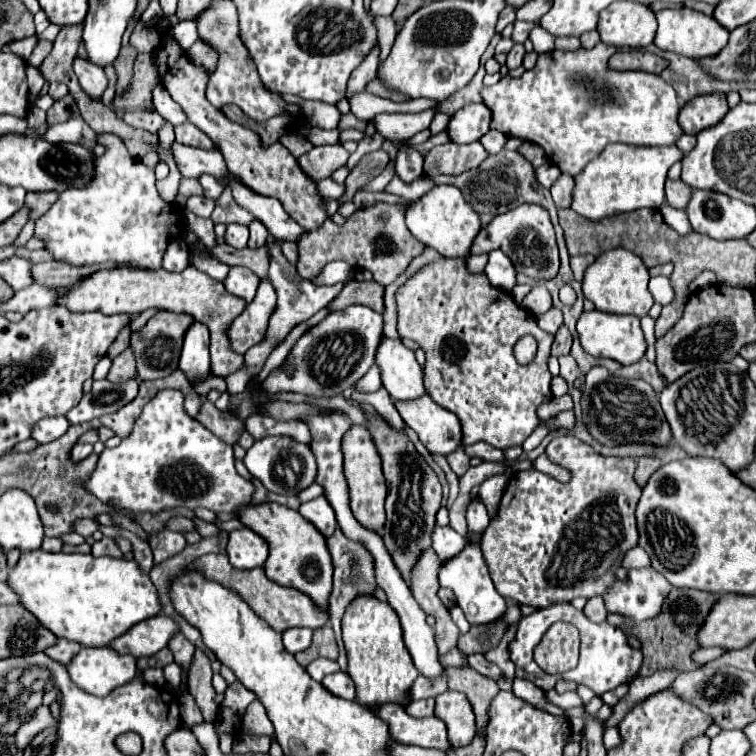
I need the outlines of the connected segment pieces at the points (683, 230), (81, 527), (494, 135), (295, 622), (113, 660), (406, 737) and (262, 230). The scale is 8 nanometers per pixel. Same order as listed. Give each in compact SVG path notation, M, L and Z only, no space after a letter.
M664 202L664 204L660 206L660 212L662 212L666 224L670 224L678 234L684 236L684 234L692 232L692 230L690 230L690 224L688 224L688 216L686 216L684 210L680 210L680 208L670 208L670 204Z
M86 518L74 522L74 530L76 530L80 536L84 536L84 538L90 538L90 536L98 530L98 526L100 526L100 524L98 524L96 520L86 520Z
M488 130L482 138L480 138L480 144L486 148L488 154L496 154L504 148L504 142L506 142L506 136L502 136L502 132L498 130Z
M206 554L198 560L194 560L194 568L198 568L206 578L216 580L224 584L230 590L236 590L248 606L262 618L266 620L276 632L284 632L288 628L322 628L328 622L328 612L322 610L312 602L312 598L304 592L298 592L294 588L284 588L278 586L276 582L268 580L264 574L264 568L254 568L254 570L238 570L228 562L226 554Z
M82 648L78 656L68 664L68 674L70 678L86 692L94 696L108 696L110 690L126 684L136 676L136 658L130 654L118 654L112 648Z
M384 704L378 710L378 716L390 724L390 736L400 744L436 748L442 752L452 748L448 744L446 724L436 716L414 718L406 714L406 710L400 708L398 704Z
M252 220L248 228L250 228L250 240L248 240L248 248L260 248L260 246L264 246L266 236L268 236L266 226L264 226L260 220Z

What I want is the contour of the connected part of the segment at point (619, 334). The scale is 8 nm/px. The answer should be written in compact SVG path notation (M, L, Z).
M590 310L590 312L582 312L576 330L580 336L582 348L592 356L612 358L620 364L634 364L646 352L644 332L642 332L640 320L636 316L620 316L620 314L606 314L600 310Z

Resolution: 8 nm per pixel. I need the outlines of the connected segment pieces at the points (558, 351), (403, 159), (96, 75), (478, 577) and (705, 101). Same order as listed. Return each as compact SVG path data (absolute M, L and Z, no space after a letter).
M562 326L558 330L558 334L554 336L554 344L552 344L552 356L560 358L564 354L570 354L570 346L572 346L572 336L568 332L566 326Z
M402 146L398 150L398 158L396 158L396 174L402 182L410 184L416 178L424 176L424 158L420 152L412 150L410 146Z
M76 58L74 60L74 72L80 80L80 86L82 90L92 98L92 100L100 100L106 86L108 86L108 78L104 74L102 68L90 64L88 60L84 58Z
M466 544L460 556L448 560L446 564L440 566L440 586L448 586L456 594L456 604L462 608L466 620L472 626L482 626L482 624L492 624L498 622L506 614L506 600L496 592L488 566L482 558L482 550L478 544Z
M720 92L702 94L686 102L678 112L678 124L686 134L698 134L704 128L718 124L728 112L726 96Z

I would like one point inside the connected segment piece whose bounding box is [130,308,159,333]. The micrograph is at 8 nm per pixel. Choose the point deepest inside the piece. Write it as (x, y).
(137, 324)

